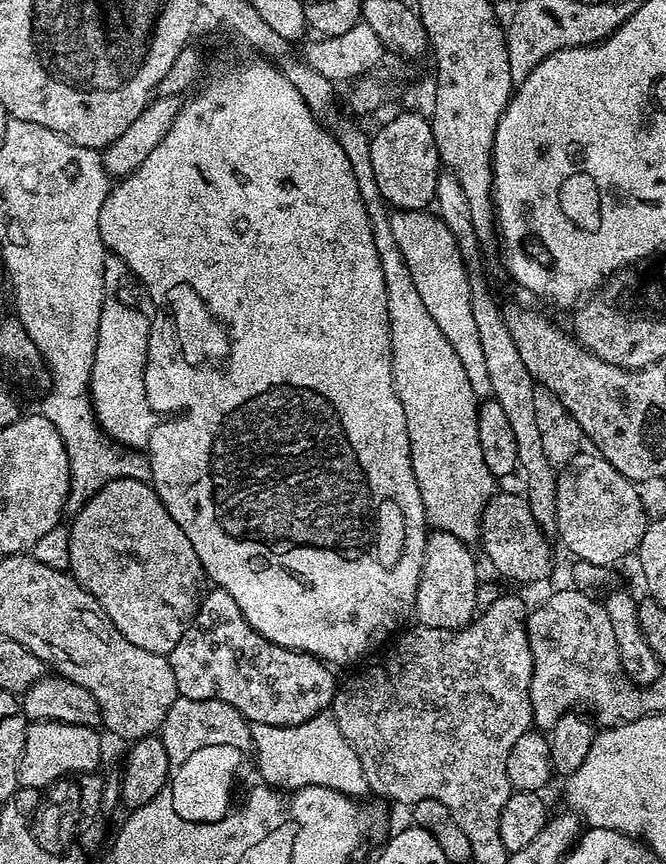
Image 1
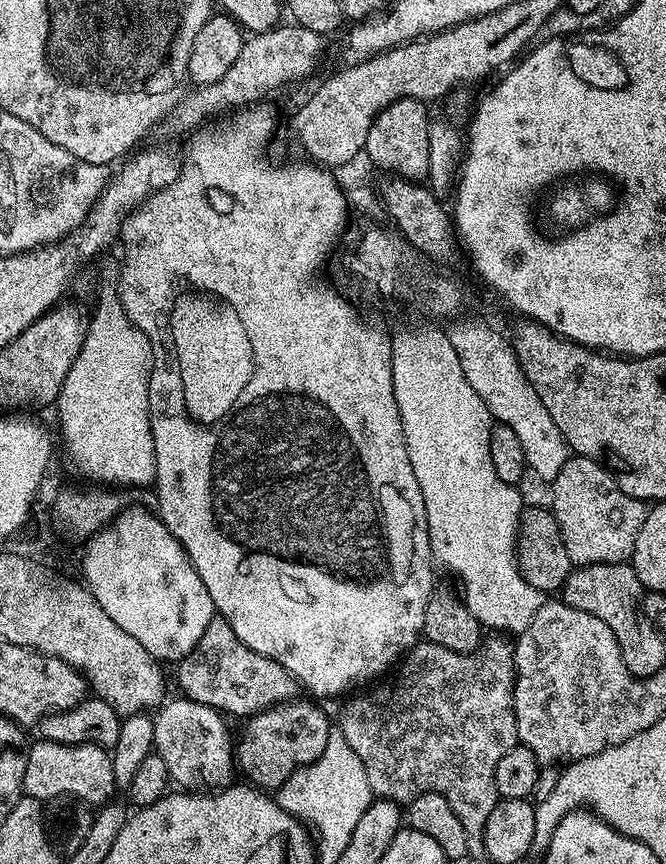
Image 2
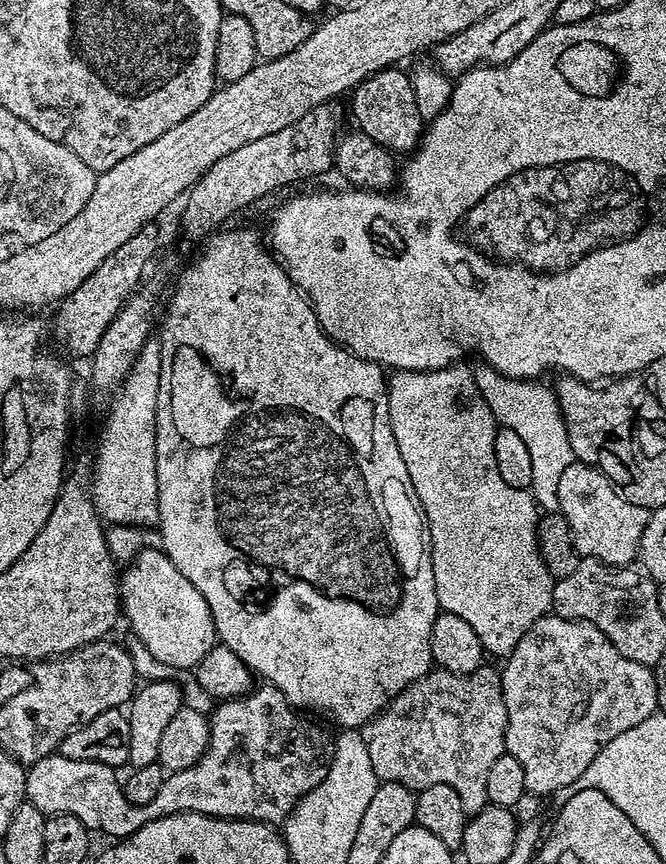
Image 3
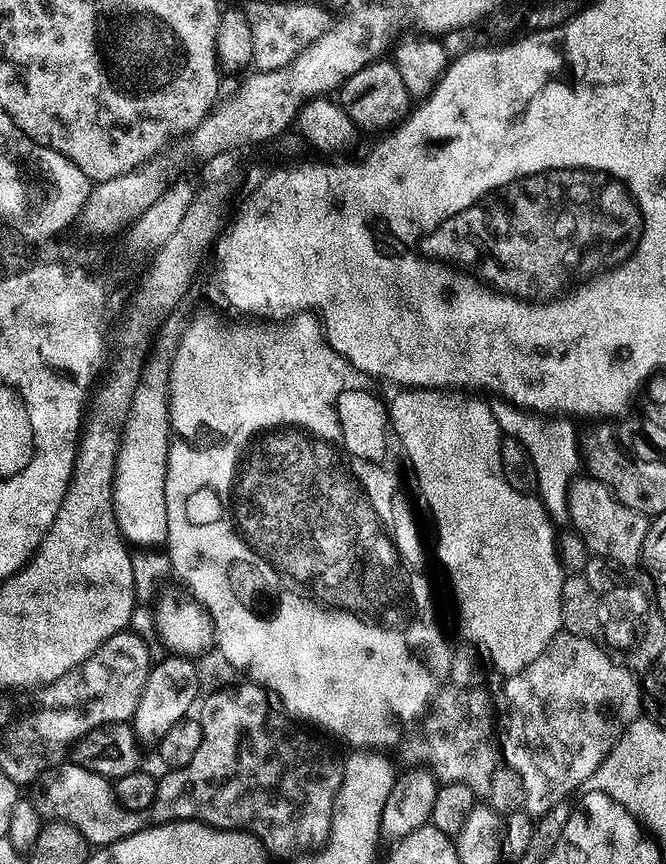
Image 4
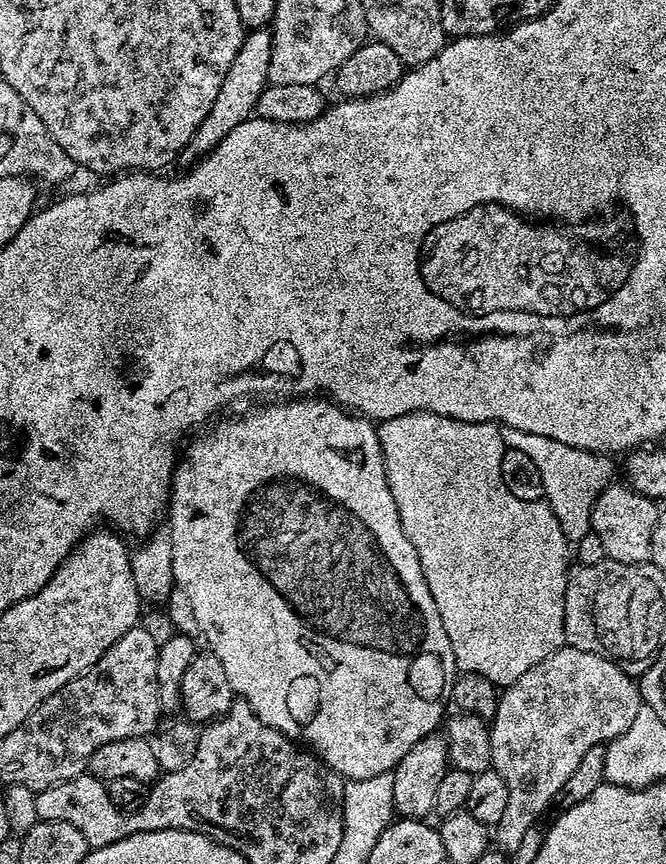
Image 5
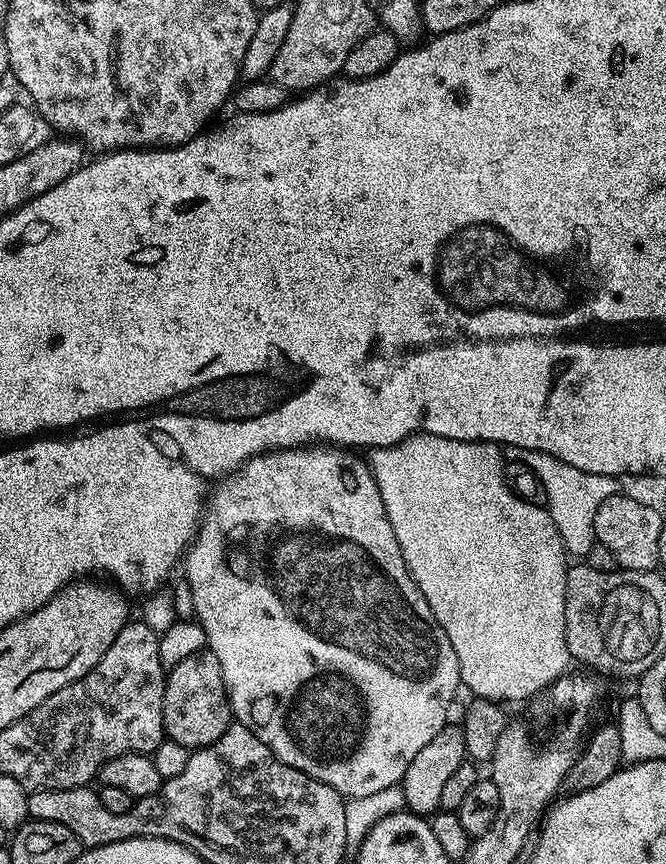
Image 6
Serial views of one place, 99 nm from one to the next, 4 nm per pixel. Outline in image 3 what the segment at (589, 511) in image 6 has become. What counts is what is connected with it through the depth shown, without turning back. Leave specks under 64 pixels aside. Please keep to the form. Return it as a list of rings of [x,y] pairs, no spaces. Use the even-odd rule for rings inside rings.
[[[535,379],[522,380],[520,388],[508,388],[508,394],[490,405],[490,410],[499,427],[514,430],[514,434],[522,438],[522,443],[530,454],[530,466],[534,470],[530,489],[532,497],[545,513],[555,513],[560,507],[558,481],[566,471],[566,466],[574,463],[574,457],[570,450],[570,438],[566,434],[566,422],[556,401],[556,393],[549,385],[547,388],[540,383],[544,382],[537,382]]]

